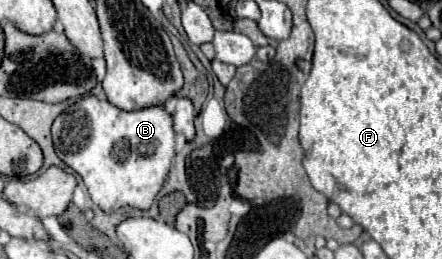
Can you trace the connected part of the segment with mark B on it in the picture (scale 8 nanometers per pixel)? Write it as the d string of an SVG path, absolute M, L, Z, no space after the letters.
M96 94L82 96L56 118L52 124L52 140L58 158L82 176L92 202L98 204L104 212L114 212L122 206L148 210L160 192L176 154L176 132L172 128L172 116L164 106L148 106L148 110L126 112L118 106L112 106L108 100L100 100Z

